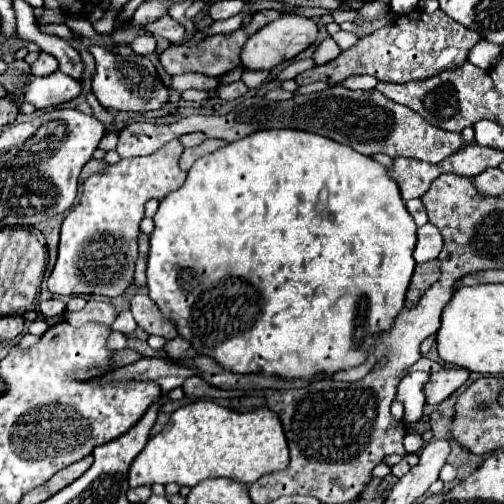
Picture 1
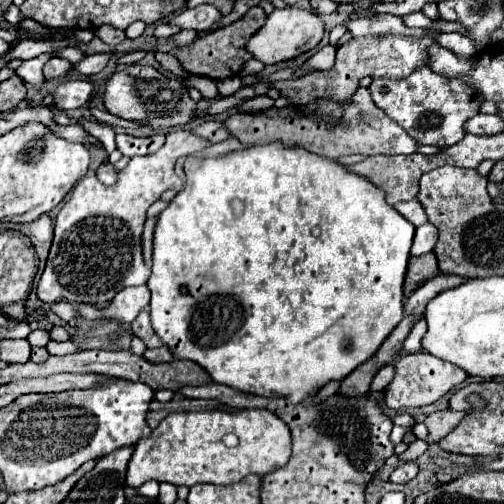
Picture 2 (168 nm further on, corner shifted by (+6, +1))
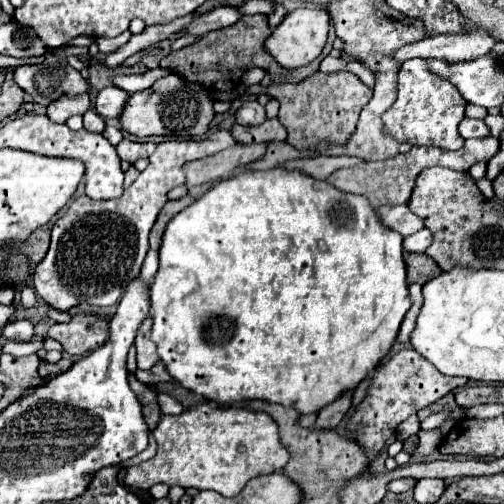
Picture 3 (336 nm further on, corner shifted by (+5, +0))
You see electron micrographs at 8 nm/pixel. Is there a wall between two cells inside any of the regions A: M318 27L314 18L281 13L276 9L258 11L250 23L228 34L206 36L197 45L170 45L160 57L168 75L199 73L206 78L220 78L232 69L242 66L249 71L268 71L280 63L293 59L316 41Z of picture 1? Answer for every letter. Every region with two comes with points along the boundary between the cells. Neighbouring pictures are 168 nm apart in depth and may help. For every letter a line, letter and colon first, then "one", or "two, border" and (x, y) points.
A: two, border (282, 13), (279, 17), (271, 20), (254, 32), (245, 41), (239, 53), (241, 65)

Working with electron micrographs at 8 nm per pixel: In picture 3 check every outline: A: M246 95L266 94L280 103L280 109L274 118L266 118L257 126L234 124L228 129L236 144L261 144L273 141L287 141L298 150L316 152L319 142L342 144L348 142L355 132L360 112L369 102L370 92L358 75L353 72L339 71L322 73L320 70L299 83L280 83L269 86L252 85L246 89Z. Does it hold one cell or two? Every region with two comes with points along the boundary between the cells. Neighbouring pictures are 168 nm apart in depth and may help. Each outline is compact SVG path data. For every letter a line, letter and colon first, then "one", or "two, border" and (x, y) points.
A: two, border (277, 116), (278, 122), (286, 130), (285, 140)

